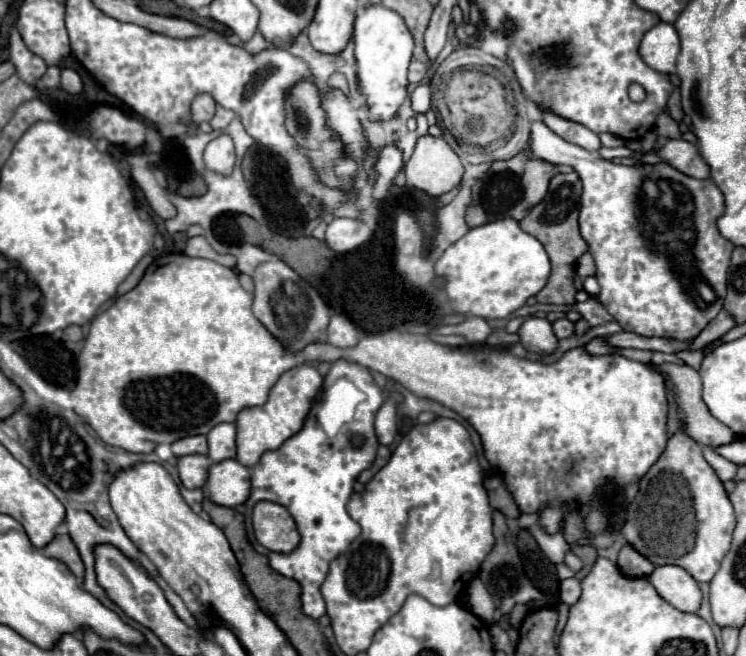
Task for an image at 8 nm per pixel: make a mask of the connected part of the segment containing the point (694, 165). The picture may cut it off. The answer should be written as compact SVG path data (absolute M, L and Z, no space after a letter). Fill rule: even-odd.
M668 139L656 153L662 161L672 165L680 173L696 179L708 179L708 165L700 157L696 145L684 139Z

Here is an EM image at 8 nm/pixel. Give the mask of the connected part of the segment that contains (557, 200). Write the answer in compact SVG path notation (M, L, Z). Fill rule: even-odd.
M558 173L552 177L550 193L530 209L530 213L520 221L522 231L526 231L532 237L538 237L544 245L550 261L552 261L552 277L548 279L548 285L536 295L538 303L560 303L560 305L574 305L576 303L576 287L574 287L574 267L576 257L580 257L586 251L586 245L582 243L582 235L578 229L578 209L580 209L580 195L582 195L582 181L578 173Z

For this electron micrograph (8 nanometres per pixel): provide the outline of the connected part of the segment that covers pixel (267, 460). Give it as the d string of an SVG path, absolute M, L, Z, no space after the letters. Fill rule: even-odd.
M340 359L332 365L330 373L324 379L324 385L332 385L340 377L350 379L360 391L366 393L366 401L360 403L360 411L356 411L354 421L344 425L336 437L326 437L324 429L314 419L308 419L310 429L316 429L316 435L304 435L304 427L302 427L302 431L290 437L280 449L264 453L252 469L252 477L250 477L252 493L244 503L246 531L252 545L256 543L256 539L250 533L252 531L250 513L252 513L252 505L256 505L258 501L274 501L278 505L284 505L292 513L292 517L296 517L296 525L302 537L296 551L288 555L280 555L262 549L262 555L268 557L268 563L274 571L300 583L302 611L312 619L318 619L326 613L324 599L320 595L320 585L328 573L328 563L332 561L332 557L338 557L338 553L342 553L346 545L352 543L354 537L360 535L360 525L356 525L356 521L352 521L352 517L348 515L346 503L352 493L356 477L364 469L368 469L376 457L378 441L374 435L374 415L384 403L384 393L376 385L376 381L372 379L366 367ZM356 435L364 439L360 447L352 447L350 443L352 437Z

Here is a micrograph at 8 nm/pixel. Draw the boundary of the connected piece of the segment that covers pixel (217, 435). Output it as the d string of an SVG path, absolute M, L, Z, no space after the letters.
M220 423L208 433L208 455L212 461L236 457L236 425Z

